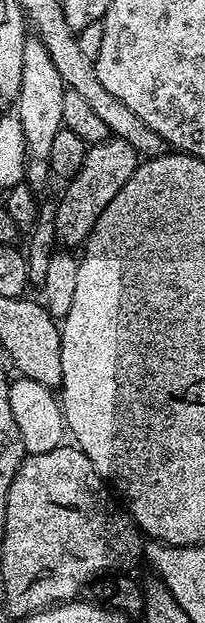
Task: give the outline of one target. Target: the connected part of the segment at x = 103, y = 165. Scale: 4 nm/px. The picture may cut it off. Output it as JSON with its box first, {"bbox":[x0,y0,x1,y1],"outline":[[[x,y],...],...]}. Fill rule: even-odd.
{"bbox":[56,137,141,249],"outline":[[[108,137],[103,143],[88,146],[85,165],[66,184],[63,196],[58,196],[56,209],[56,237],[64,248],[75,249],[86,243],[91,235],[93,225],[97,225],[97,217],[121,193],[125,181],[133,177],[141,162],[140,155],[125,141]]]}

